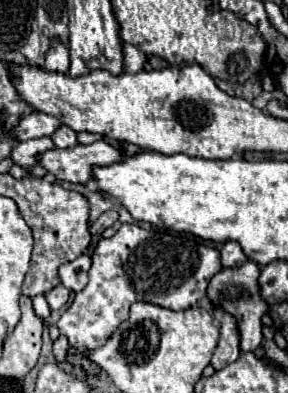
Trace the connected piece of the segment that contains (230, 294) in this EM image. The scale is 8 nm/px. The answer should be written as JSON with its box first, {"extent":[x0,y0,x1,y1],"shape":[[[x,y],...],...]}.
{"extent":[208,260,268,352],"shape":[[[246,260],[242,266],[236,268],[222,268],[208,286],[208,298],[214,304],[222,304],[230,314],[236,316],[238,320],[238,330],[240,330],[240,348],[242,352],[254,352],[262,344],[262,314],[268,310],[268,304],[260,298],[260,288],[258,288],[258,276],[260,268],[256,262]]]}

